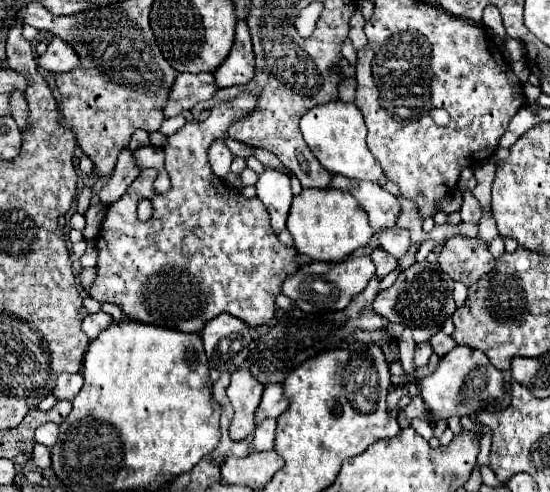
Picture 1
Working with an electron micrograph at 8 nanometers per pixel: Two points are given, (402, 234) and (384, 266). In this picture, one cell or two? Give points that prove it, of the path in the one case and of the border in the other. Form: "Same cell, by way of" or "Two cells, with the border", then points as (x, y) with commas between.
Two cells, with the border (380, 247), (382, 249), (385, 249), (388, 253), (390, 253), (390, 255), (393, 255), (398, 260)

